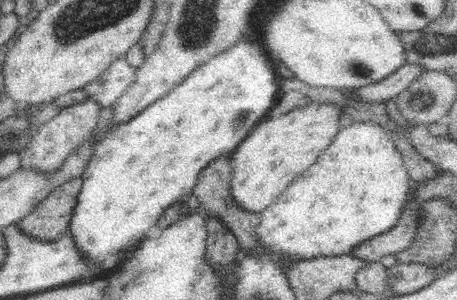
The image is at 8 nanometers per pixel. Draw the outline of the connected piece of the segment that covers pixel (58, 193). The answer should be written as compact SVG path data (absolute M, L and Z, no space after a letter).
M78 176L53 189L33 207L30 215L16 223L18 229L40 241L58 239L64 231L68 230L81 183L82 178Z

